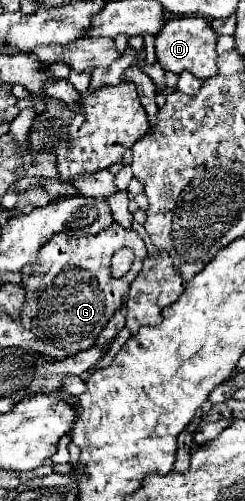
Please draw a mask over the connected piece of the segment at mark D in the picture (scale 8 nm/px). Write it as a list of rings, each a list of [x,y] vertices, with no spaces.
[[[190,16],[190,18],[172,18],[156,34],[156,58],[166,72],[180,74],[188,70],[200,80],[216,76],[216,32],[210,28],[208,20]]]

